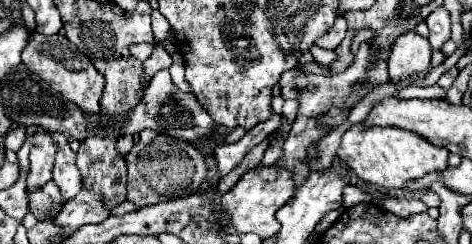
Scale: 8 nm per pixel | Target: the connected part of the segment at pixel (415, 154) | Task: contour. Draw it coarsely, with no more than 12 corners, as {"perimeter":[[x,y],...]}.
{"perimeter":[[351,126],[337,156],[403,190],[447,168],[447,148],[401,128]]}

